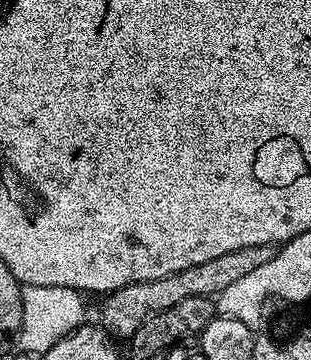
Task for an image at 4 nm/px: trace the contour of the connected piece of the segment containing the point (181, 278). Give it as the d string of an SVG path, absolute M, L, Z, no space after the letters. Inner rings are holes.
M256 245L248 249L238 249L236 253L224 253L224 257L216 257L212 261L204 261L204 265L192 265L192 269L180 269L180 273L172 273L168 277L153 279L151 283L133 283L109 292L102 303L101 330L115 340L129 340L131 335L144 325L150 315L160 313L164 309L172 309L172 305L180 305L180 301L188 301L190 297L217 297L228 285L240 281L252 269L258 269L267 261L272 261L275 248L271 245Z

